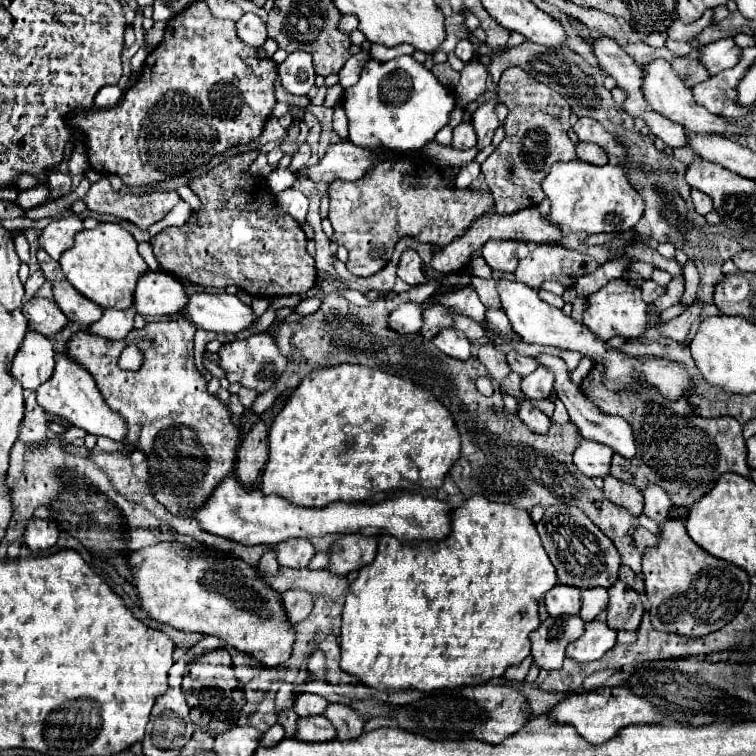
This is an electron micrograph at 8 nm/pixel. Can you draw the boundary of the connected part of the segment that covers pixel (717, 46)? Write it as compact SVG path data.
M725 38L725 40L717 40L713 44L705 44L699 50L699 62L707 68L707 72L711 76L719 74L721 70L733 68L739 60L739 46L735 46L733 38Z

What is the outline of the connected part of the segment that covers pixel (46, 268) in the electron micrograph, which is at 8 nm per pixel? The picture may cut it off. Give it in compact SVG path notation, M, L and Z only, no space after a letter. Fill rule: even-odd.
M43 248L37 250L37 260L39 260L39 266L41 266L41 270L43 270L43 274L45 274L45 278L47 278L49 282L65 280L63 272L61 272L61 268L59 268L59 262L51 260L51 256L47 256L47 252L43 252Z

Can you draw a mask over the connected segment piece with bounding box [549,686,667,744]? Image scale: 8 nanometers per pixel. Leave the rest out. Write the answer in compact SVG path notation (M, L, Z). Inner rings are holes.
M621 686L621 688L611 688L609 704L603 706L603 708L591 708L587 704L587 696L583 692L579 692L579 694L575 694L575 692L567 694L567 698L561 704L557 704L555 710L549 712L549 718L553 722L559 722L559 724L571 724L571 726L575 726L575 730L585 740L589 740L591 744L603 744L611 736L617 736L619 728L635 726L635 724L661 724L667 716L661 710L657 710L653 704L649 704L645 698L637 696L631 688Z

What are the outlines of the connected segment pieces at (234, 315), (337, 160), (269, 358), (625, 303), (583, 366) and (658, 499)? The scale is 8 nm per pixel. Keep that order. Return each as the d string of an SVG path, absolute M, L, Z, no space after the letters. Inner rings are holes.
M227 292L193 294L189 296L189 304L185 306L183 314L197 328L223 334L237 334L241 330L249 330L257 322L251 306L243 304L237 296Z
M343 140L339 144L329 146L325 156L315 166L309 166L303 174L313 182L327 182L327 184L337 180L337 178L341 178L341 180L359 180L359 178L363 178L367 174L367 170L375 164L375 160L377 160L377 156L373 156L373 150L359 148L359 146L351 144L349 140Z
M267 332L253 334L247 340L235 340L235 342L223 344L217 354L219 354L219 366L225 370L225 376L229 382L237 382L259 394L267 392L281 378L289 362L287 356L283 356L281 350L277 348L273 336Z
M611 280L589 298L589 306L583 312L583 324L601 340L609 340L613 336L623 336L627 340L643 336L647 328L647 304L641 300L641 290L623 280Z
M583 357L580 364L573 372L571 372L570 378L575 384L581 384L583 379L588 375L593 367L593 363L588 358Z
M649 484L645 490L643 490L643 496L645 496L645 510L643 514L651 520L655 520L657 524L661 524L669 510L671 510L671 500L667 496L667 492L663 488L659 488L657 484Z

